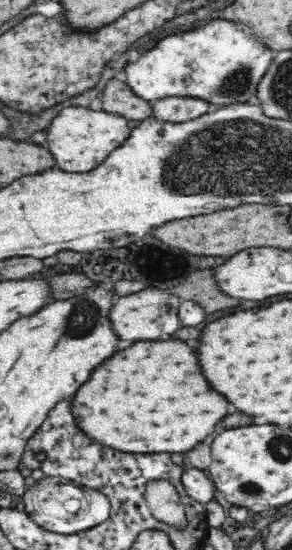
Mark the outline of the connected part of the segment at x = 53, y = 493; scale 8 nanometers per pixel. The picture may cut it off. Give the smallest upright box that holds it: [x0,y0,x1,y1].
[22,477,110,534]

